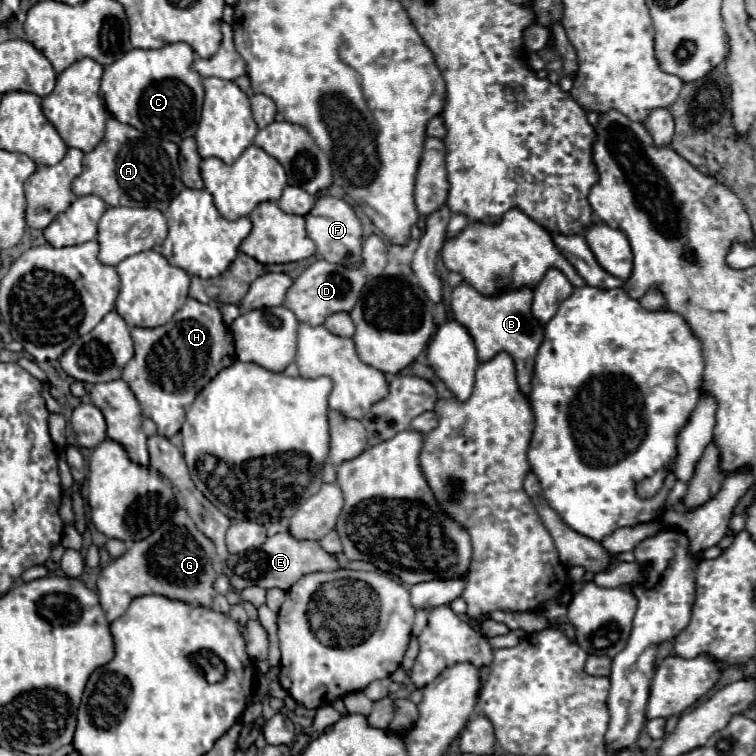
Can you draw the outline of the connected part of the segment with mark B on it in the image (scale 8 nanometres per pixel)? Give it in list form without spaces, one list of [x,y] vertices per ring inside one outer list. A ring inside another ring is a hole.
[[[468,282],[456,286],[450,294],[450,306],[454,312],[454,318],[464,324],[474,338],[478,360],[488,362],[498,352],[506,352],[512,356],[516,364],[516,380],[522,390],[522,394],[530,396],[530,380],[534,370],[534,358],[540,348],[540,342],[544,340],[544,326],[532,318],[530,306],[532,306],[532,290],[504,290],[496,296],[484,296],[478,294]]]

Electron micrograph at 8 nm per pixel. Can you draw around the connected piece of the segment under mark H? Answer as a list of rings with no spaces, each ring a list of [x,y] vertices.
[[[188,298],[174,318],[158,328],[132,328],[134,358],[122,372],[122,380],[130,386],[142,406],[144,416],[152,418],[158,434],[172,438],[180,432],[186,410],[196,394],[224,368],[236,360],[230,328],[222,322],[216,304],[202,304]]]

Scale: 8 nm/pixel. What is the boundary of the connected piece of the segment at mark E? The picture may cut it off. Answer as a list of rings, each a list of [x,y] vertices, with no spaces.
[[[288,532],[270,536],[260,548],[252,548],[240,554],[230,554],[226,564],[222,564],[222,574],[230,578],[230,586],[234,590],[244,590],[248,586],[260,586],[260,588],[282,588],[288,590],[296,580],[300,580],[304,574],[310,572],[330,572],[336,570],[338,562],[332,554],[324,552],[318,542],[312,540],[296,540]]]

